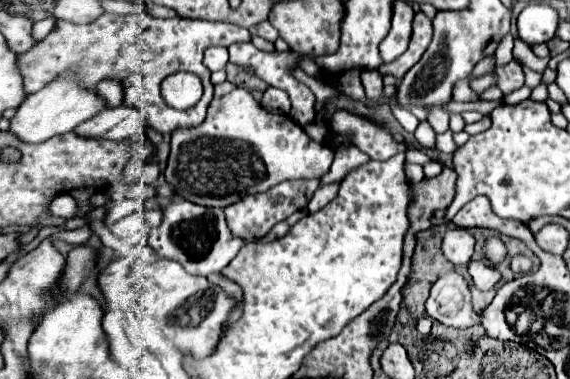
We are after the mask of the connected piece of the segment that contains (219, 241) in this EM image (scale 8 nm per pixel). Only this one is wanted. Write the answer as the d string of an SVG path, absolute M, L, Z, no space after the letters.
M173 200L163 208L163 216L163 224L151 230L149 244L159 256L177 260L189 274L207 276L211 272L221 272L243 246L241 238L231 236L223 208L207 208L187 200Z

